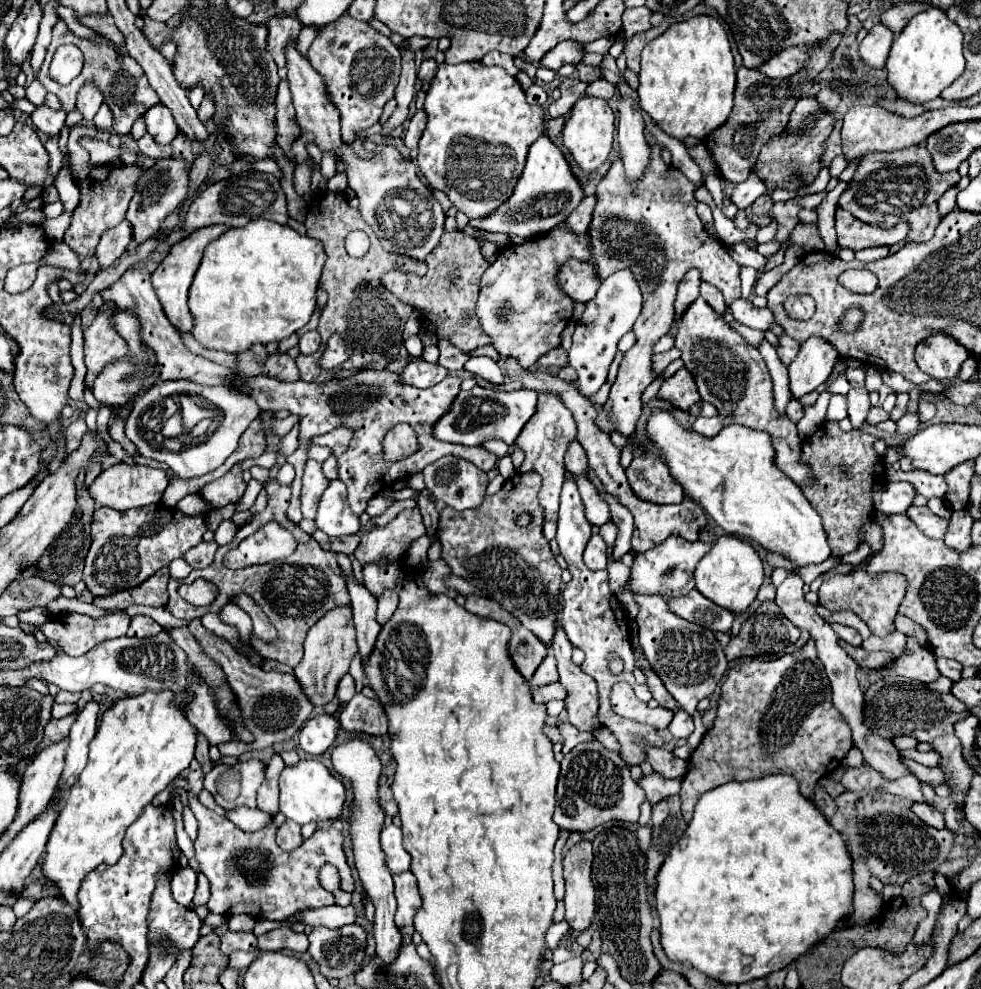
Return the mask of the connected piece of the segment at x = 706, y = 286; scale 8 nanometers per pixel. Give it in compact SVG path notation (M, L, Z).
M701 282L701 298L707 300L717 314L725 314L727 306L725 306L723 292L719 292L719 288L715 288L715 286L709 284L709 282Z

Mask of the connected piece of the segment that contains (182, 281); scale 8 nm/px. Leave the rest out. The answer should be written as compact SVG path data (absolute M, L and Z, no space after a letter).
M217 224L217 226L207 226L207 228L201 228L201 230L195 230L193 234L189 234L181 242L177 242L173 246L173 250L167 254L167 258L159 264L159 268L151 274L153 288L155 288L155 292L157 292L157 296L159 296L161 304L163 304L163 310L165 310L167 318L181 332L191 332L191 328L193 328L191 312L189 312L189 306L187 306L187 296L189 296L189 286L193 282L193 276L195 276L195 272L197 272L197 268L201 264L203 250L207 248L209 242L217 240L225 230L227 230L225 224Z

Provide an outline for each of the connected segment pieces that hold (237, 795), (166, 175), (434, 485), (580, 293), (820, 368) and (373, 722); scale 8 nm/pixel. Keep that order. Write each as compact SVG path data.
M261 760L237 762L235 766L217 764L205 776L205 788L225 810L239 806L257 808L257 788L265 780L265 768Z
M161 158L155 162L155 166L147 168L141 178L137 180L135 196L129 204L127 210L127 220L133 224L133 240L135 242L145 242L149 240L157 228L161 228L163 220L173 214L187 198L189 194L189 166L183 158Z
M445 456L423 468L425 488L441 502L455 510L475 508L483 502L487 474L469 460Z
M569 260L559 268L559 286L577 302L593 300L597 294L597 288L601 286L601 276L597 276L597 268L589 262Z
M805 340L801 344L793 364L789 364L789 380L791 392L795 398L801 398L813 390L817 390L831 374L833 364L839 360L833 344L825 340Z
M355 694L353 700L341 712L341 728L347 734L361 732L369 736L385 736L387 734L387 718L381 704L375 698L365 698L363 694Z

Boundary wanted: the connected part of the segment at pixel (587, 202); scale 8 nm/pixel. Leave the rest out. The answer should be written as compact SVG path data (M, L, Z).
M587 196L581 204L579 204L579 208L567 218L567 226L573 230L573 232L587 232L587 228L589 228L589 224L591 224L591 220L593 220L593 210L595 210L595 206L597 206L597 196Z

